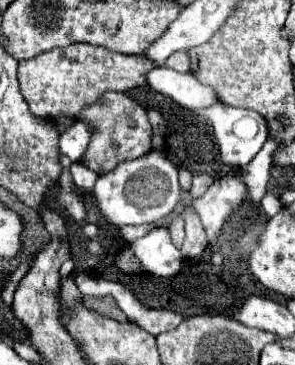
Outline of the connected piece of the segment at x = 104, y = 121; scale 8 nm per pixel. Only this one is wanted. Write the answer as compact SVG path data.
M105 92L101 102L91 104L81 112L79 120L85 120L93 124L97 130L91 138L91 144L87 152L81 158L81 164L95 170L97 174L111 172L119 162L131 160L137 156L143 156L149 152L149 140L151 140L151 124L147 120L147 112L127 94L121 92Z

